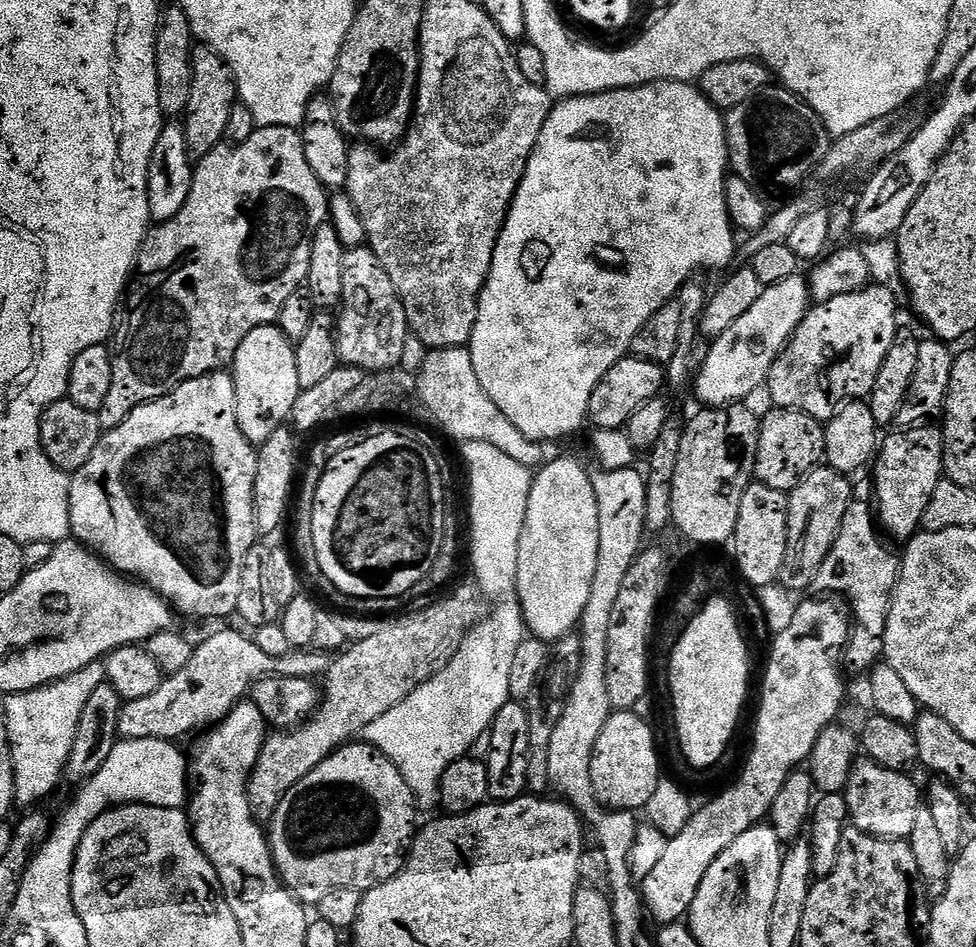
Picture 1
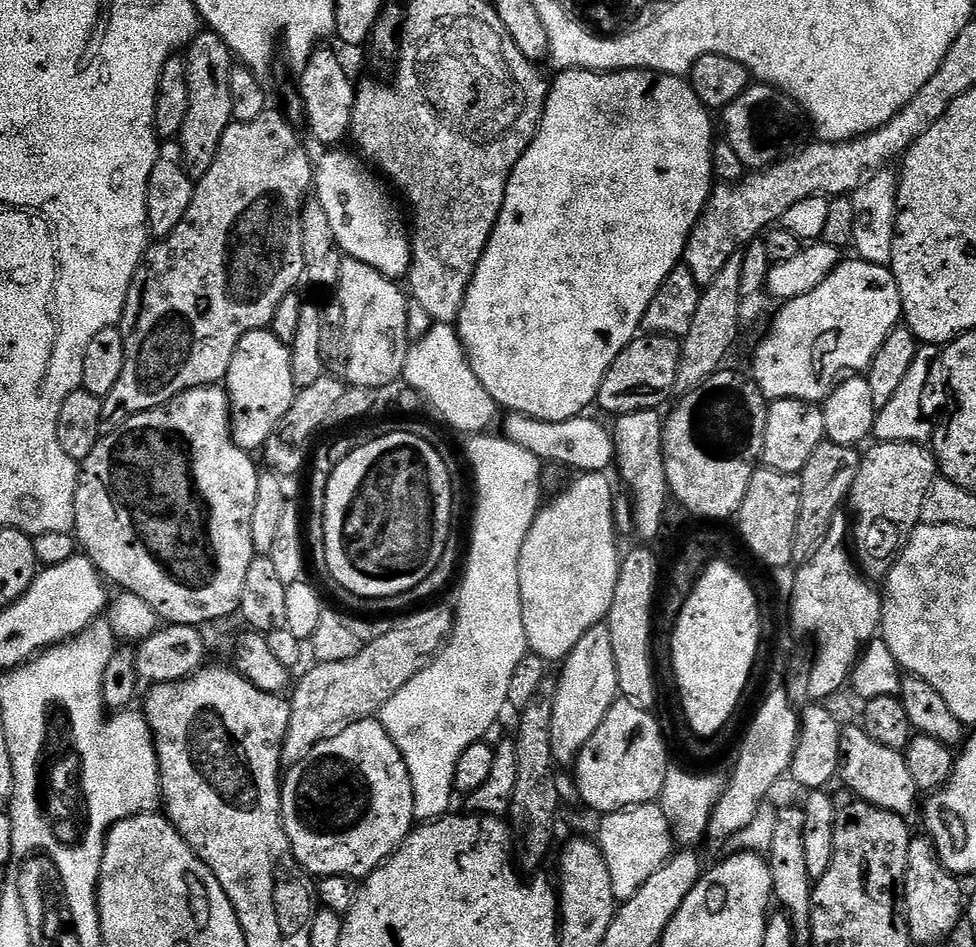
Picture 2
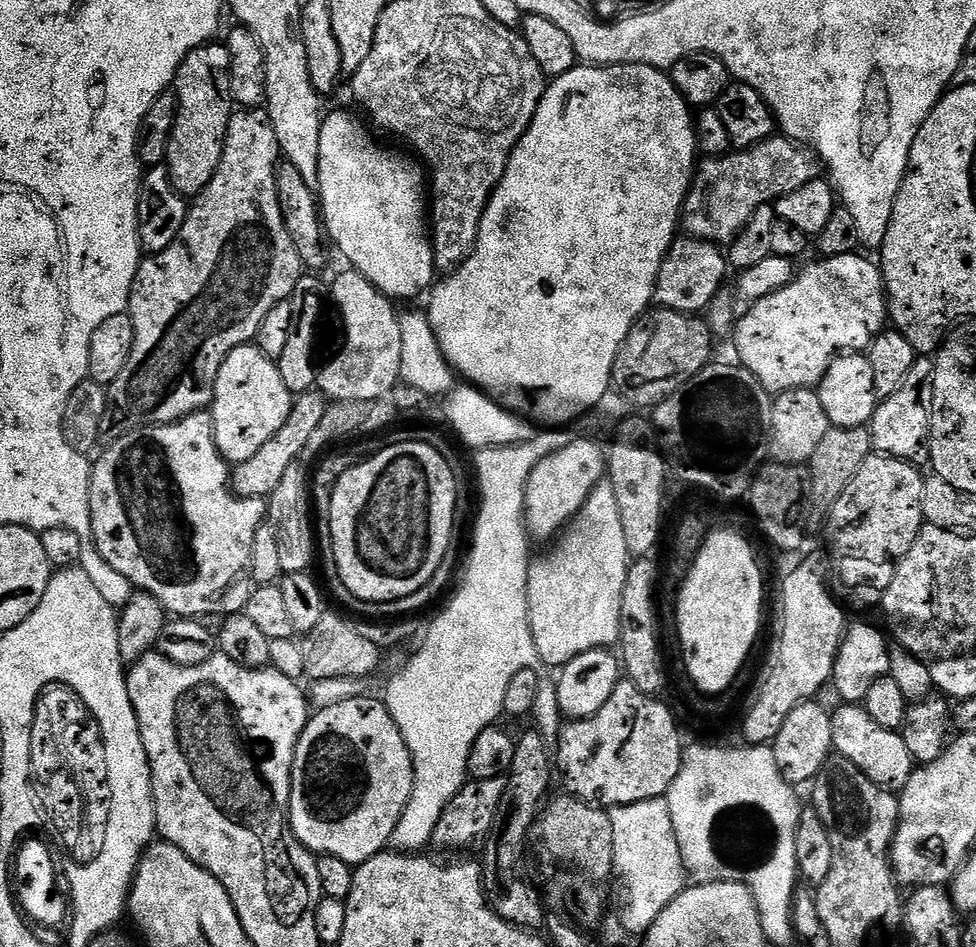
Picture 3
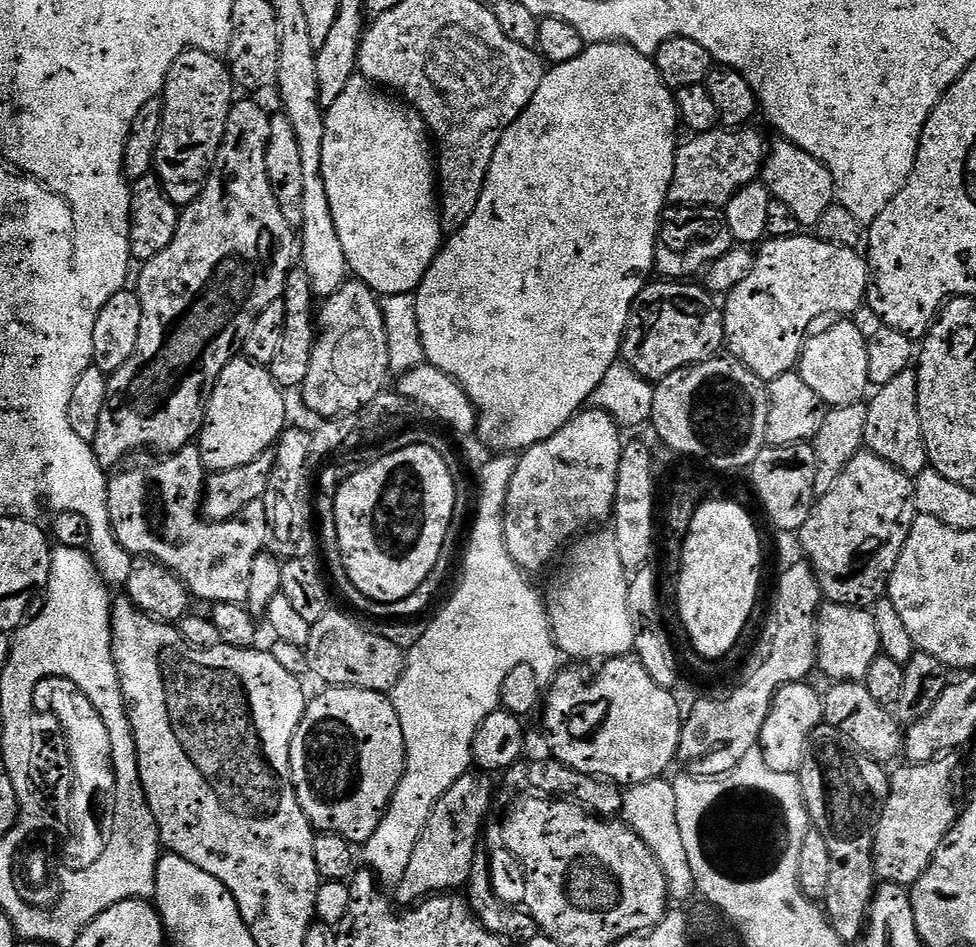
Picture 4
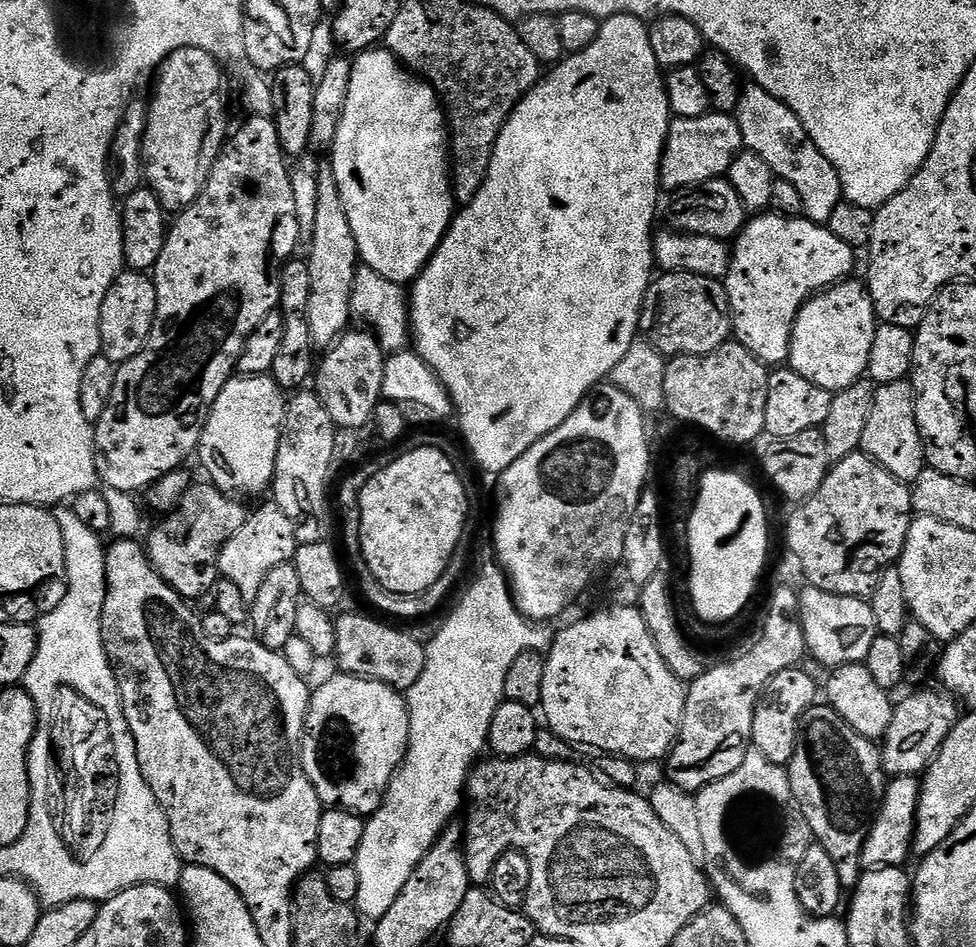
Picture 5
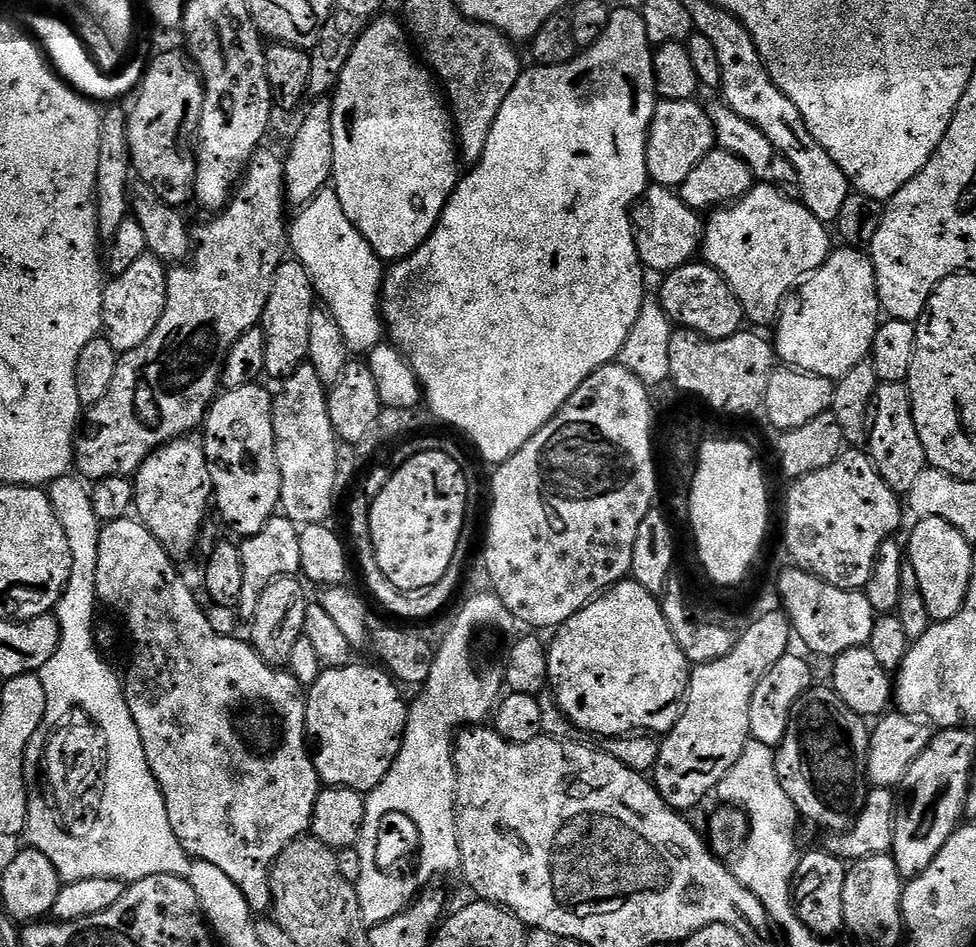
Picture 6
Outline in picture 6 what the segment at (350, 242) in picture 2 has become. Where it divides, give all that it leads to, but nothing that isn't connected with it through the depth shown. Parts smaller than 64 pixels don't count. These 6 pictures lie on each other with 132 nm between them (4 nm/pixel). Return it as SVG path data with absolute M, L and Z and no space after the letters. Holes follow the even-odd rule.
M386 15L374 19L358 38L330 100L330 184L338 194L338 202L342 204L346 218L364 236L372 247L372 253L381 261L395 262L404 260L414 250L418 250L418 246L422 246L422 242L426 242L428 235L436 228L442 210L458 183L458 152L454 147L454 125L450 112L442 103L441 93L433 77L418 63L401 21L391 20Z

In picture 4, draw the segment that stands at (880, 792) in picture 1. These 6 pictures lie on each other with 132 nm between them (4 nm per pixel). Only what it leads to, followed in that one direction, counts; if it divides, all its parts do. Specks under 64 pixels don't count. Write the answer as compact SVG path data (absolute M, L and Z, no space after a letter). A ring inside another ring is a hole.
M846 680L834 684L830 694L824 697L824 723L834 726L834 730L841 732L859 752L866 753L871 760L889 762L901 755L904 732L897 717L870 695L870 690L866 690L863 682Z

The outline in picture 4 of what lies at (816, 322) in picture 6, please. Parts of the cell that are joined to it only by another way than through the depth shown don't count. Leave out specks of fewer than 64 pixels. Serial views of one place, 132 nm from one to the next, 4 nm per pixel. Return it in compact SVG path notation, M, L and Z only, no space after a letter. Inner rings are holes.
M848 318L832 322L825 332L809 339L804 345L798 371L800 377L822 398L824 403L837 408L847 404L859 404L869 395L868 336ZM869 391L869 392L868 392ZM868 392L868 393L867 393ZM865 395L865 396L864 396Z

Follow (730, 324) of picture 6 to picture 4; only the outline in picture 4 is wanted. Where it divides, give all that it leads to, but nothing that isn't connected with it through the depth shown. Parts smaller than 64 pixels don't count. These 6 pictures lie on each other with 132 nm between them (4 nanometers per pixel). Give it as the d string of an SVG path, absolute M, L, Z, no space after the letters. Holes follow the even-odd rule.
M696 282L660 283L664 284L645 284L632 303L622 345L623 363L651 382L674 374L674 370L713 359L726 344L724 313L713 293Z

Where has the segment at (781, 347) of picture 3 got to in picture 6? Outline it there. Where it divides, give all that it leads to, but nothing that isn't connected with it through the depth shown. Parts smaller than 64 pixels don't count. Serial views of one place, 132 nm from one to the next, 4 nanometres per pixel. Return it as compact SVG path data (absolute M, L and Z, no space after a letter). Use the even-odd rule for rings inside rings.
M760 182L760 185L757 183L750 187L748 193L739 200L715 209L707 217L708 225L705 228L703 225L702 228L702 260L728 284L747 323L749 320L752 324L771 325L785 303L784 295L792 287L793 291L809 274L820 269L826 262L830 245L828 245L829 229L821 224L799 199L787 200L778 189L764 183L768 182Z

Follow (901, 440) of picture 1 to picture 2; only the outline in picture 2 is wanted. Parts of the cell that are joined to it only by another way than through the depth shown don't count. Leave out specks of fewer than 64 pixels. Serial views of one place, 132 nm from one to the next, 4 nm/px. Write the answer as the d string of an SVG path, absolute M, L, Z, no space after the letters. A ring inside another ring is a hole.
M879 442L873 443L873 448L866 451L860 457L860 469L858 470L858 478L854 478L854 486L852 493L848 495L846 501L847 507L852 507L850 511L850 540L854 545L854 556L858 561L859 567L862 569L863 575L868 578L876 578L872 576L880 576L879 578L887 577L889 570L893 566L893 561L900 554L900 549L908 543L908 536L916 529L917 524L921 523L920 515L922 514L922 501L926 498L926 490L930 490L930 486L938 479L938 465L931 447L923 444L911 444L910 442L886 442L881 444Z

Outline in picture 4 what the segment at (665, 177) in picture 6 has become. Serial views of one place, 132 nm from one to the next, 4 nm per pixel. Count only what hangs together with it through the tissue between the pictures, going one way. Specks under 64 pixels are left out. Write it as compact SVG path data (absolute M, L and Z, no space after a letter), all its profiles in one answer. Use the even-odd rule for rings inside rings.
M717 126L712 132L689 135L689 140L685 144L683 141L676 150L669 201L689 208L720 208L728 204L738 190L757 183L764 170L766 143L762 133L748 131L752 130L729 130Z

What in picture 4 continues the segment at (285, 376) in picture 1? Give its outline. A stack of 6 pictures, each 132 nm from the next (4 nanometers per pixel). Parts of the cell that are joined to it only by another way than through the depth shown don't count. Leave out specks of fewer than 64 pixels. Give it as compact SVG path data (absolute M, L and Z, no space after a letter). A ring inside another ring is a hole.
M243 358L232 359L222 374L218 374L218 382L204 412L204 426L200 429L198 447L205 469L209 473L235 470L269 451L289 423L284 396L285 393L276 385L271 371L265 365Z

